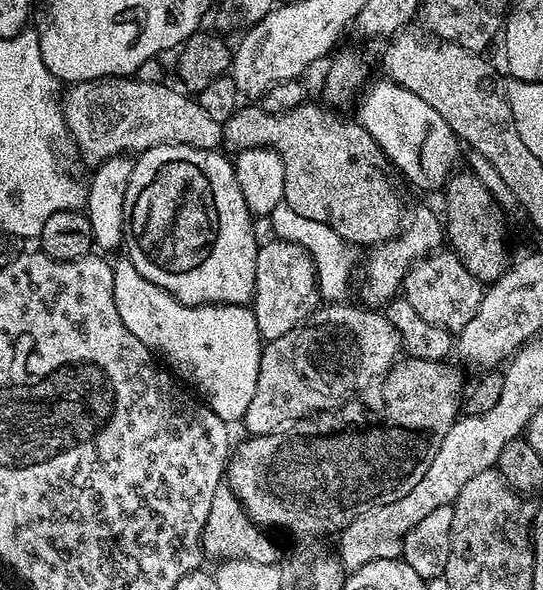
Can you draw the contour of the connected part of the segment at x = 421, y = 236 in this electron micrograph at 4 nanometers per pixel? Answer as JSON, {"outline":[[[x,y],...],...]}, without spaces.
{"outline":[[[426,207],[409,212],[404,226],[394,238],[369,248],[366,259],[366,276],[362,279],[361,302],[371,309],[381,308],[401,292],[402,283],[411,267],[428,255],[434,254],[444,243],[444,223]]]}

